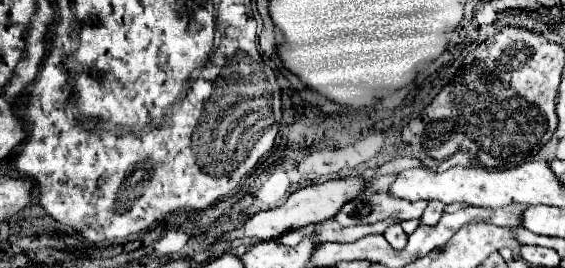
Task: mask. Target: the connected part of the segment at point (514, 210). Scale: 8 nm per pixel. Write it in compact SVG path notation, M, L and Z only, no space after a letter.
M513 203L513 205L507 205L507 207L499 207L495 211L491 211L491 221L493 225L499 225L499 227L517 227L521 225L521 211L525 207Z

